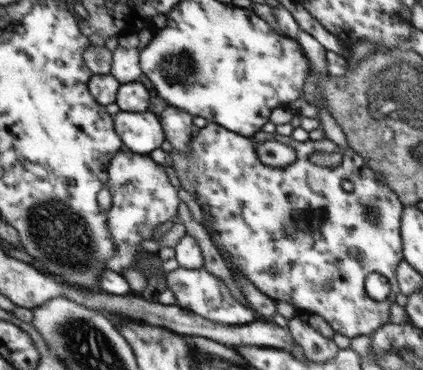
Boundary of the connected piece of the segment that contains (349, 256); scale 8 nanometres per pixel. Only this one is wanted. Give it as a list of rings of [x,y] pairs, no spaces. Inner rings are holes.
[[[207,123],[205,127],[200,128],[197,135],[192,136],[189,143],[189,152],[172,151],[169,157],[169,162],[176,170],[177,177],[181,187],[190,191],[190,193],[196,193],[196,202],[200,206],[209,218],[209,231],[211,231],[211,240],[213,244],[221,251],[229,253],[231,257],[231,263],[233,267],[237,269],[250,283],[253,283],[264,295],[271,297],[273,300],[286,301],[293,305],[298,313],[309,313],[319,315],[323,317],[329,324],[335,333],[340,333],[346,337],[356,337],[357,335],[372,334],[378,328],[381,328],[384,324],[391,323],[390,321],[390,306],[396,301],[396,295],[398,295],[400,288],[395,276],[396,266],[399,261],[403,260],[403,245],[401,242],[401,213],[404,205],[399,201],[397,193],[392,190],[389,185],[382,186],[377,180],[377,172],[374,171],[365,159],[359,153],[356,153],[352,148],[348,148],[343,151],[343,160],[338,165],[333,167],[322,167],[321,165],[314,165],[309,157],[316,152],[334,153],[339,151],[339,145],[336,145],[333,141],[324,137],[323,140],[308,140],[308,141],[296,141],[292,136],[280,135],[277,132],[267,133],[263,130],[257,131],[253,136],[246,137],[242,134],[231,132],[229,129],[223,128],[221,125],[215,123]],[[263,141],[279,141],[284,145],[289,145],[296,152],[296,161],[287,165],[286,167],[274,167],[262,163],[262,160],[258,157],[256,146]],[[372,204],[379,205],[377,211],[379,211],[379,220],[374,223],[367,218],[367,208]],[[285,225],[293,227],[295,234],[290,237],[285,234]],[[370,273],[380,273],[388,279],[391,285],[391,292],[383,301],[377,301],[367,295],[364,288],[364,281]]]

